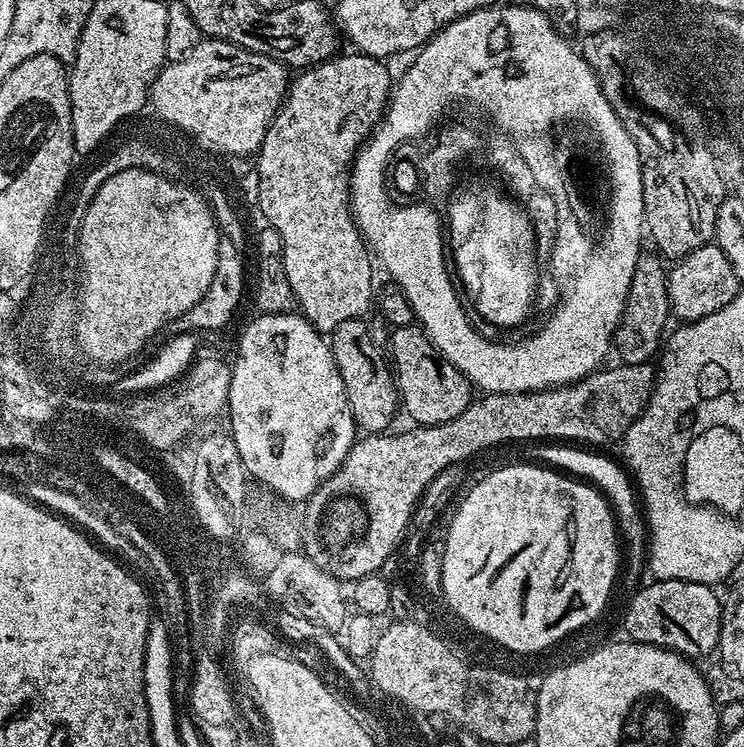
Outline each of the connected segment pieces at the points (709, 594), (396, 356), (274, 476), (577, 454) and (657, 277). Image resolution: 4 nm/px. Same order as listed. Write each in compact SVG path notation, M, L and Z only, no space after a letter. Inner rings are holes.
M657 580L652 584L637 587L631 593L632 601L624 612L624 628L628 631L627 639L638 644L649 644L655 648L665 648L677 652L680 656L697 658L708 656L717 651L720 646L720 610L721 597L716 597L717 589L710 584L686 582L685 580Z
M410 323L401 328L392 328L390 334L390 367L396 377L398 400L403 411L412 419L413 425L445 424L465 412L474 399L473 385L468 383L450 361L438 355L424 329Z
M283 312L273 316L260 314L255 318L257 320L252 320L245 326L244 333L240 336L240 345L236 348L236 362L234 361L231 365L232 381L226 405L227 414L232 415L230 435L238 446L238 452L241 454L247 475L253 481L256 479L258 483L265 484L270 491L277 492L284 500L304 502L315 494L321 484L325 484L340 469L341 462L346 459L348 451L352 449L358 439L358 429L352 417L348 396L344 393L344 383L340 377L340 371L332 357L332 349L322 333L305 316L296 312Z
M544 444L539 448L541 448L541 458L539 457L539 459L545 465L564 471L573 477L592 484L608 500L613 519L616 521L617 535L621 540L620 544L624 557L622 562L623 572L620 580L622 584L624 582L629 587L628 589L635 589L640 582L638 578L646 566L646 558L643 552L648 545L648 527L643 513L640 511L636 490L629 473L622 466L621 469L612 459L596 454L594 452L597 451L588 448L568 444ZM634 552L640 552L640 554L634 554Z
M644 254L640 257L638 266L634 270L634 278L630 282L620 325L616 327L614 352L621 356L624 364L649 363L653 359L651 356L655 357L661 351L662 341L666 336L664 327L667 326L668 320L670 321L666 268L663 268L665 265L659 255L651 255Z

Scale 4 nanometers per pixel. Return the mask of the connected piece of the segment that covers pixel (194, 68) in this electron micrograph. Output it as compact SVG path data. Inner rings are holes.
M204 38L182 62L165 63L154 85L156 104L159 104L160 112L168 119L198 132L221 147L229 148L229 151L251 151L256 154L266 138L266 130L272 125L276 112L288 95L290 72L280 61L266 54L251 52L225 40Z

